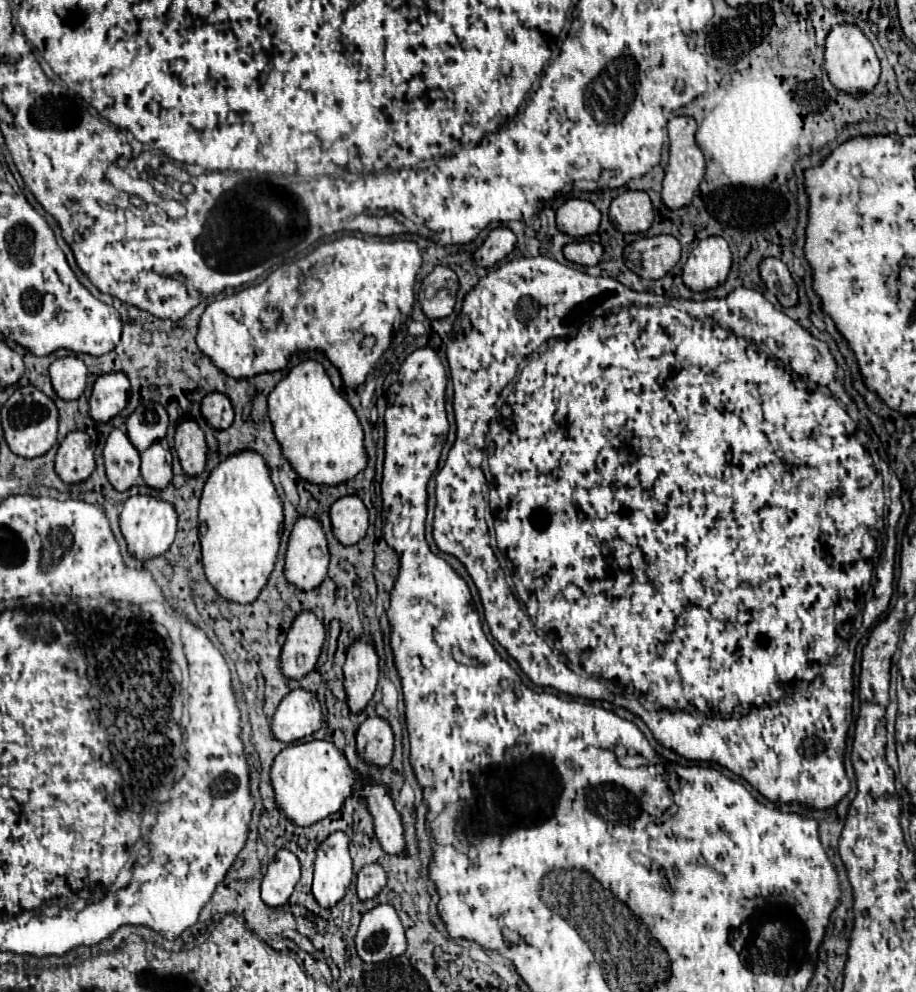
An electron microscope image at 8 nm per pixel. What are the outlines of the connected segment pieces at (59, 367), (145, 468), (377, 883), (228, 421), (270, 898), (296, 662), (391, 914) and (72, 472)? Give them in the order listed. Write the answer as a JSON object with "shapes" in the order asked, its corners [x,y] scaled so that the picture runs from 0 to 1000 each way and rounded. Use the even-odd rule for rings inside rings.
{"shapes":[[[[70,360],[70,362],[61,362],[55,368],[55,380],[61,398],[66,402],[79,404],[92,396],[96,374],[85,360]]],[[[166,447],[155,457],[155,483],[166,493],[179,493],[188,483],[188,459],[177,447]]],[[[413,870],[397,872],[397,876],[389,884],[389,898],[393,908],[408,906],[421,892],[421,880]]],[[[229,396],[221,402],[221,420],[231,432],[249,432],[255,424],[255,412],[242,396]]],[[[306,856],[301,864],[295,868],[290,882],[286,886],[286,908],[293,914],[310,912],[317,906],[325,886],[328,886],[325,864],[314,856]]],[[[328,618],[306,656],[308,680],[314,684],[330,684],[338,678],[349,662],[354,640],[354,630],[343,618]]],[[[410,912],[397,920],[389,941],[389,961],[397,971],[417,971],[441,959],[441,934],[428,912]]],[[[90,434],[74,436],[61,457],[61,477],[72,489],[94,485],[103,475],[103,449]]]]}

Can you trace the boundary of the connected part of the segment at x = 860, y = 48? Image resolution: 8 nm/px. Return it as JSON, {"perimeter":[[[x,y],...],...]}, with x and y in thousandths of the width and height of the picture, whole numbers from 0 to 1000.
{"perimeter":[[[913,25],[906,29],[902,37],[900,70],[904,72],[904,78],[915,92],[928,94],[932,98],[950,94],[961,80],[961,61],[954,53],[954,47],[934,25]]]}

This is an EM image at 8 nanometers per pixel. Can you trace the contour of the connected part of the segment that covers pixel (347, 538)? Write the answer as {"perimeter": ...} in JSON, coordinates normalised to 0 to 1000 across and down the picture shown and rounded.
{"perimeter":[[[389,499],[371,501],[360,511],[360,525],[365,541],[373,549],[389,549],[402,533],[402,513]]]}

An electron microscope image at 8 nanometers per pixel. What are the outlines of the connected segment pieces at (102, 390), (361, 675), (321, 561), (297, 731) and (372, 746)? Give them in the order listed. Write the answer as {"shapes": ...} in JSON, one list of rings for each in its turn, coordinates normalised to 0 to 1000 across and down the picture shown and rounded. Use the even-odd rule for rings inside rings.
{"shapes":[[[[135,376],[109,378],[98,400],[98,420],[105,426],[118,426],[140,406],[140,380]]],[[[389,646],[376,668],[376,693],[382,719],[395,719],[410,697],[413,660],[408,650]]],[[[328,521],[317,537],[310,582],[328,596],[345,594],[358,576],[358,549],[349,527],[343,521]]],[[[321,695],[306,707],[295,733],[299,745],[319,749],[341,741],[345,735],[349,735],[349,729],[352,719],[345,703],[332,695]]],[[[402,723],[389,739],[389,759],[395,767],[413,773],[421,773],[428,765],[430,741],[424,727],[415,723]]]]}

